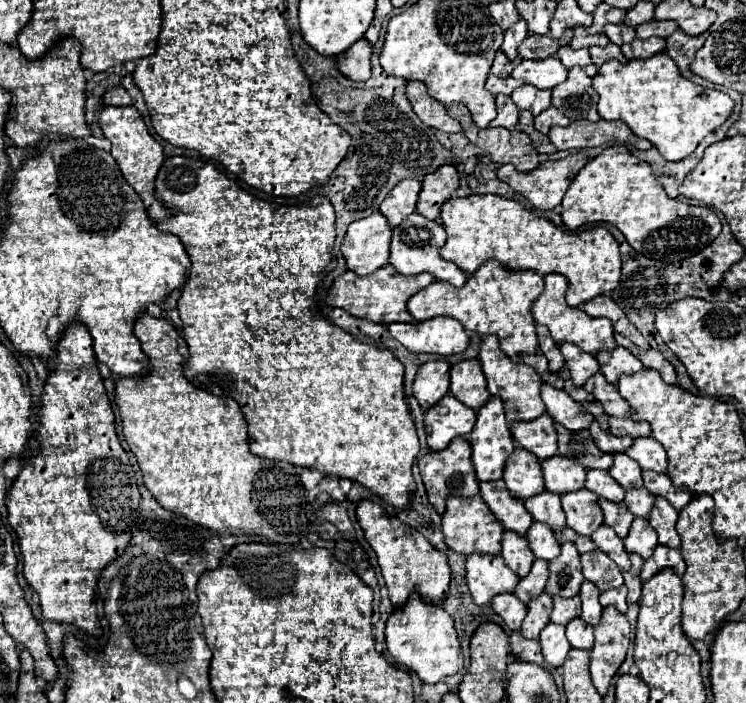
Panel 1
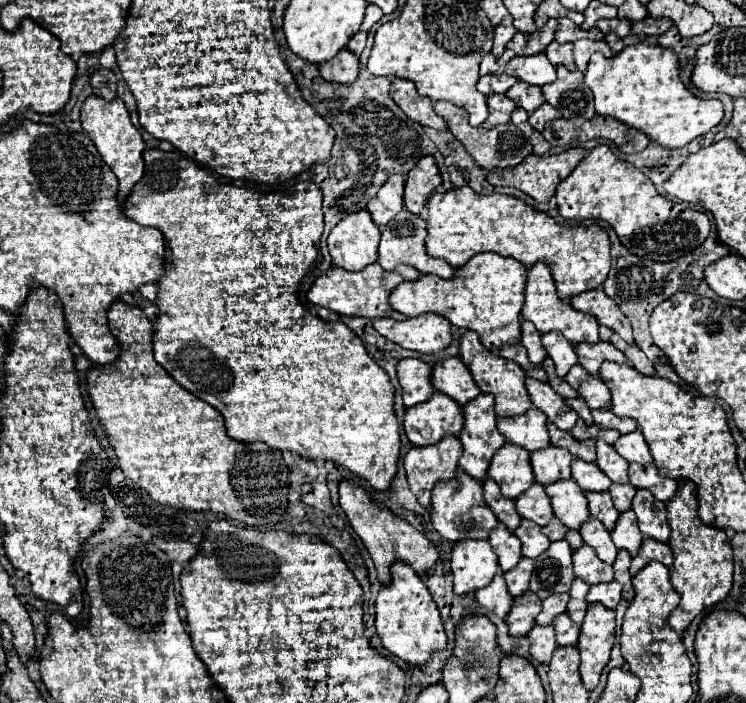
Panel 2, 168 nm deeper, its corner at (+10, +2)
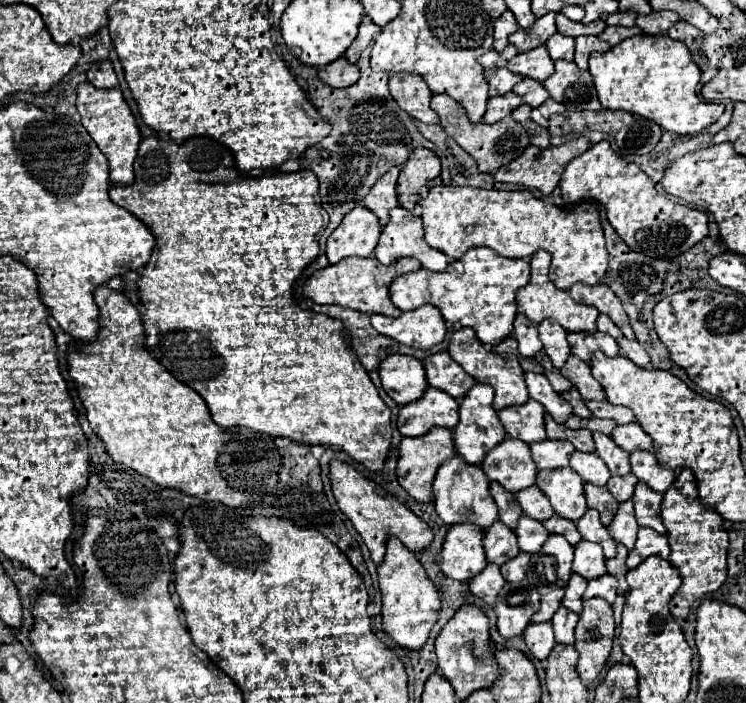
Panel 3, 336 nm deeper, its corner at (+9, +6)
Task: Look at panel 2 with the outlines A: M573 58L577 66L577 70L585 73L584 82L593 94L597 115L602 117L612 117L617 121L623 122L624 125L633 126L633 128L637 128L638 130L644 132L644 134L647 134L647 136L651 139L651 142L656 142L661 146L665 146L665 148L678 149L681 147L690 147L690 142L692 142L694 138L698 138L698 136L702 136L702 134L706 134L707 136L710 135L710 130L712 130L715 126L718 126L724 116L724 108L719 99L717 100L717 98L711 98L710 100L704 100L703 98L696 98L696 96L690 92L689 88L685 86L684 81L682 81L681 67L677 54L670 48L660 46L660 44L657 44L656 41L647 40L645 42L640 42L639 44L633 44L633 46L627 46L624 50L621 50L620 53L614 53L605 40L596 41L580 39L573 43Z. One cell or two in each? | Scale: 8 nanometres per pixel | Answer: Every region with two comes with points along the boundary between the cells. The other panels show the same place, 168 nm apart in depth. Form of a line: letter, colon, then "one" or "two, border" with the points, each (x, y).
A: two, border (615, 54), (607, 56), (596, 51), (589, 58), (585, 73)

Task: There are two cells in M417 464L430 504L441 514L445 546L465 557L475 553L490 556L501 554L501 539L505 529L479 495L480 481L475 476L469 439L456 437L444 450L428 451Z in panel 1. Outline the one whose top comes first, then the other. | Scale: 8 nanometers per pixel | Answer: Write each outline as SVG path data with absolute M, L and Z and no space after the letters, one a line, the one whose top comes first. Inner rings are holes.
M467 437L454 438L444 450L428 451L417 464L430 504L438 514L444 515L447 498L472 498L480 494L480 481L475 476L472 447Z
M480 495L472 498L447 498L444 515L441 515L441 530L445 546L448 546L450 551L465 557L475 553L490 556L501 554L501 539L505 529Z

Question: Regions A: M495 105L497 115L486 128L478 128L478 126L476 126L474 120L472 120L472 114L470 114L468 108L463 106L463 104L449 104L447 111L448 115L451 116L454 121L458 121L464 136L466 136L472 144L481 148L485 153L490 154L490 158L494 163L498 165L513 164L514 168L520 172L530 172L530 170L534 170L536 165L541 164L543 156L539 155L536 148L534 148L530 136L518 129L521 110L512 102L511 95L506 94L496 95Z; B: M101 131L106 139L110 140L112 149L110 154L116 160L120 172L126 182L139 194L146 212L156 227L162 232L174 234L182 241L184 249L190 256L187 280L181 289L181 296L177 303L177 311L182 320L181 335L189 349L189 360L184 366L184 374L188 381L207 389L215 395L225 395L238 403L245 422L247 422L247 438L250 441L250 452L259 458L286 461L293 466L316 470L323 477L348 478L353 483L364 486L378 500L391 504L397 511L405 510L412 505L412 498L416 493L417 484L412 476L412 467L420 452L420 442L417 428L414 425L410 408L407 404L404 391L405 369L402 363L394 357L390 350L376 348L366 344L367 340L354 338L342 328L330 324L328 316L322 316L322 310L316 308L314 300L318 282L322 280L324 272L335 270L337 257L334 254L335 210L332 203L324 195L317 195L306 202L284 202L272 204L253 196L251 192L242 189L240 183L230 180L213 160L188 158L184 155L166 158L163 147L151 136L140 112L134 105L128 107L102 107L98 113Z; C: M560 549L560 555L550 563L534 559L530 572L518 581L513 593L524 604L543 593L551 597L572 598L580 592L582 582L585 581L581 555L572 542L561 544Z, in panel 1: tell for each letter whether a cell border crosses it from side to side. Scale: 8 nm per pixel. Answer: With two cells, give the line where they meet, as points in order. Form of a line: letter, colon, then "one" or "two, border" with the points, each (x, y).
A: two, border (490, 125), (504, 127), (517, 129)
B: two, border (166, 158), (161, 163), (154, 179), (154, 195), (172, 210), (172, 214), (156, 224)
C: two, border (549, 563), (549, 576), (546, 580), (545, 592)

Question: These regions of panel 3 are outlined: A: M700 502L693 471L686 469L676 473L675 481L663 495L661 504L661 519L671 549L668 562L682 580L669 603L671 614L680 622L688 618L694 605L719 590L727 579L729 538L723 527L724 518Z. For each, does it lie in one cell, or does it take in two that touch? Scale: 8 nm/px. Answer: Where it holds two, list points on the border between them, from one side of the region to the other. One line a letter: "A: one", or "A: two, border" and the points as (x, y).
A: one

